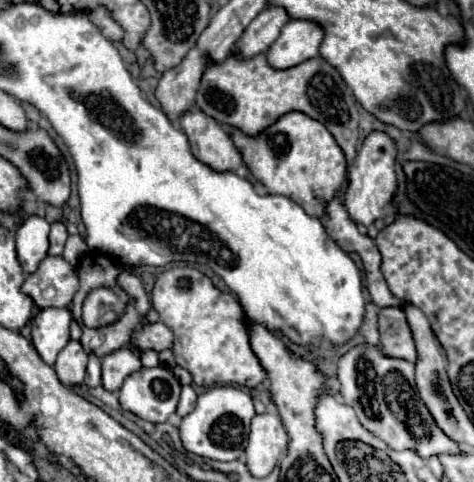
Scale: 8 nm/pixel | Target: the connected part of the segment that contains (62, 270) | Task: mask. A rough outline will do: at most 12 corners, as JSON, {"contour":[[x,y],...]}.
{"contour":[[46,256],[22,284],[38,308],[64,308],[76,290],[76,270]]}

